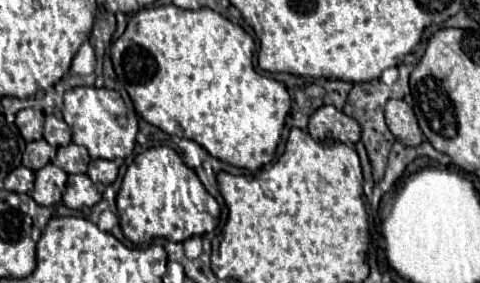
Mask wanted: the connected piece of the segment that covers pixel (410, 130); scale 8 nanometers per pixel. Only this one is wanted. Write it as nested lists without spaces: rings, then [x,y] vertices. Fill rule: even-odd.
[[[390,99],[384,107],[384,115],[386,115],[386,125],[388,129],[394,133],[394,137],[410,147],[416,147],[424,141],[424,135],[418,127],[416,115],[412,111],[412,107],[402,101],[402,99]]]

